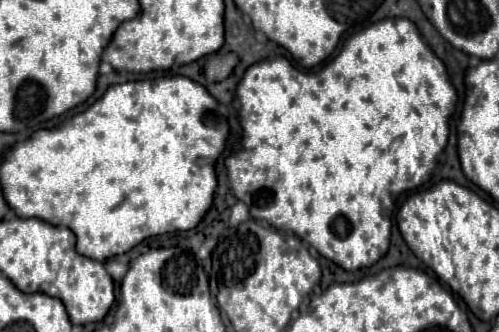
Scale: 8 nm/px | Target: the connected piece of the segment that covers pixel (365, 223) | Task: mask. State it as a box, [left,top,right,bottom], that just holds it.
[225,17,457,271]

